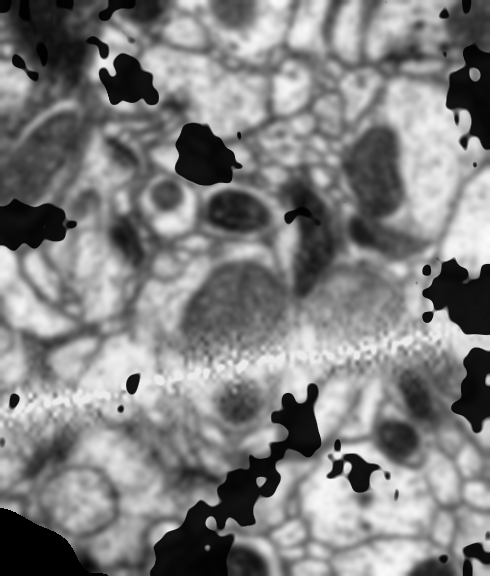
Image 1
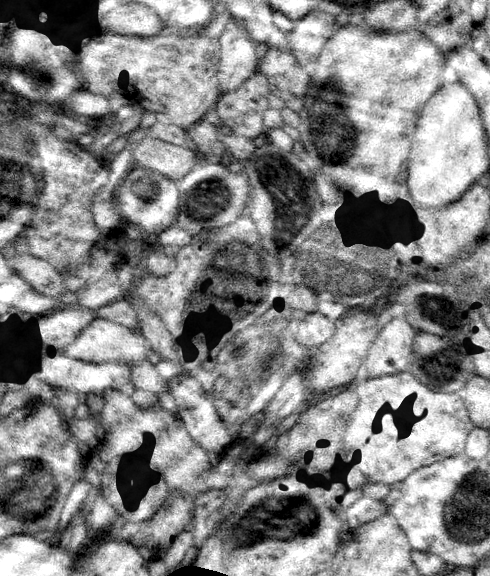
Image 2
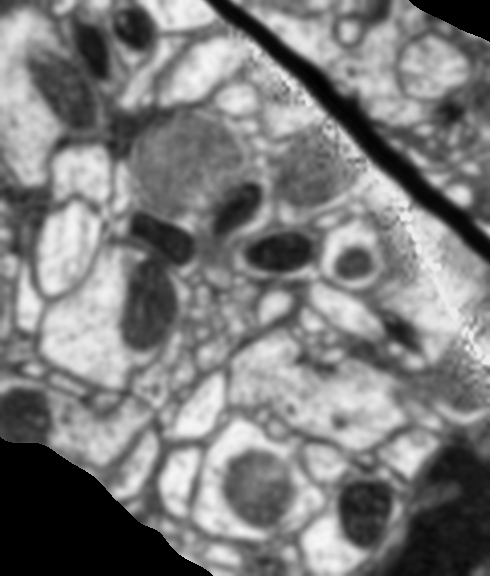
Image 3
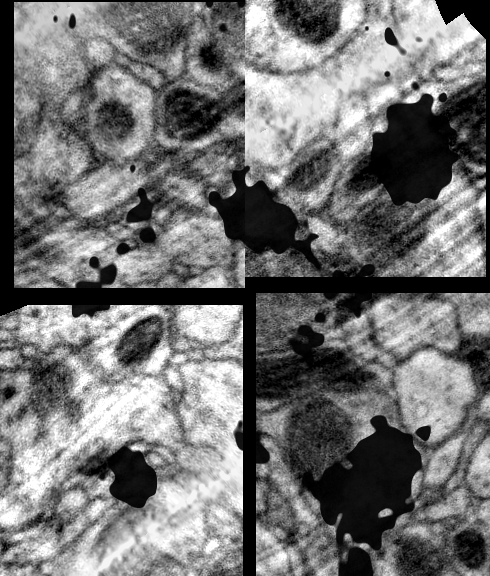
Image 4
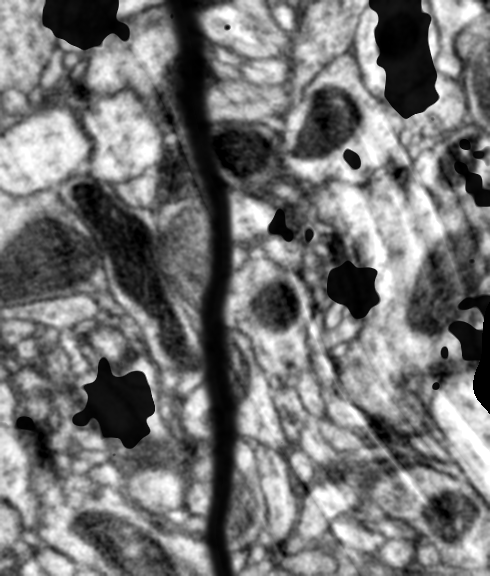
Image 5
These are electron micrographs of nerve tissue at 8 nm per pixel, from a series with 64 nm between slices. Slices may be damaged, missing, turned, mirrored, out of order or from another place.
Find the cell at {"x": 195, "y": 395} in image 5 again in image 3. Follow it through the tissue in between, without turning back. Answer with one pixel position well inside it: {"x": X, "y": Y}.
{"x": 351, "y": 255}

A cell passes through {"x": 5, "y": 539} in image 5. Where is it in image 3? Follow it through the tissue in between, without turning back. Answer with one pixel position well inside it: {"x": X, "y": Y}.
{"x": 322, "y": 463}

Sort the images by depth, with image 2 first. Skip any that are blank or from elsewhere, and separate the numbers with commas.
2, 1, 3, 4, 5

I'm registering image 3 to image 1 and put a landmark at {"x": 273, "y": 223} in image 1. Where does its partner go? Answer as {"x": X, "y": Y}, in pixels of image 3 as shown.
{"x": 258, "y": 243}

